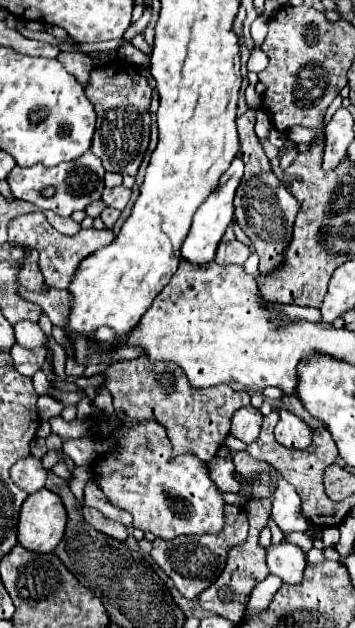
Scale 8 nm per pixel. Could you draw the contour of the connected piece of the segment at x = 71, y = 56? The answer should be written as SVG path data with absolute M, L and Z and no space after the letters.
M64 51L62 53L62 65L76 77L76 81L86 87L88 85L88 79L90 79L90 71L94 69L92 65L92 59L84 53L78 53L78 51Z

